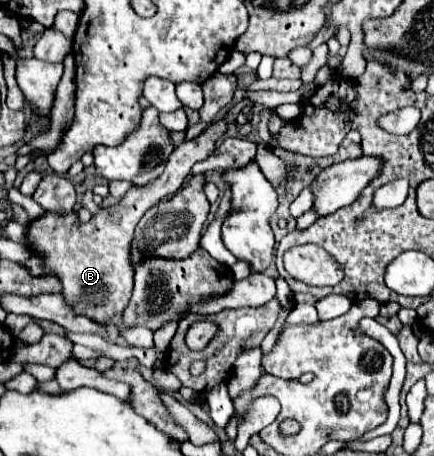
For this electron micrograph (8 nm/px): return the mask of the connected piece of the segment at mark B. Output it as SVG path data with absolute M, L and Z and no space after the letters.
M220 119L212 123L206 131L202 131L196 139L184 141L174 149L166 163L166 171L148 185L130 187L130 191L122 197L122 201L112 207L100 209L88 223L78 221L78 213L70 211L68 215L46 213L44 217L30 223L30 251L44 257L44 263L60 277L62 295L80 315L86 315L92 321L110 321L118 313L126 309L132 293L134 269L130 263L130 241L134 235L134 227L142 219L142 215L162 201L168 195L174 195L184 179L190 175L194 163L204 161L214 153L214 145L228 131L228 121Z

